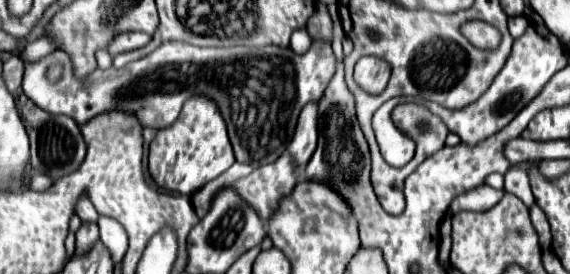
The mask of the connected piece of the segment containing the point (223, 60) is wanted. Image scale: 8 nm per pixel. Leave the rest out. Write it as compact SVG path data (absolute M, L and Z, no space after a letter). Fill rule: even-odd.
M164 42L158 50L122 70L110 68L104 72L98 68L88 78L78 80L72 74L68 54L54 50L38 64L26 66L24 94L42 110L70 116L80 126L106 110L122 110L124 114L136 114L140 126L150 128L170 126L192 94L206 94L216 100L226 120L236 160L258 168L274 162L286 150L302 106L322 96L334 70L336 58L330 44L324 42L314 42L302 56L278 46L198 48L188 42ZM56 64L62 66L62 76L50 80L48 70Z

